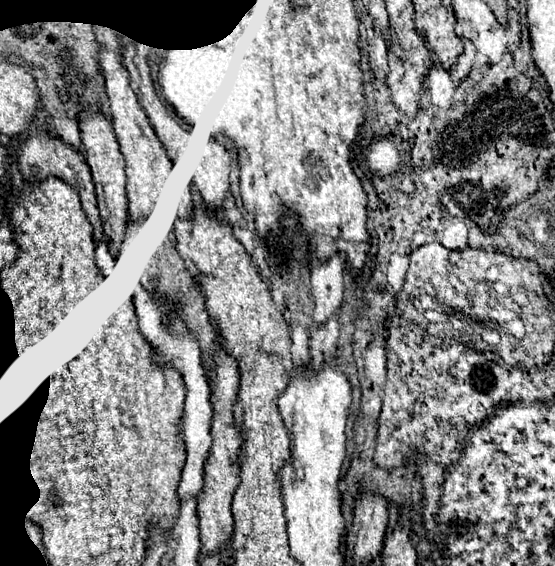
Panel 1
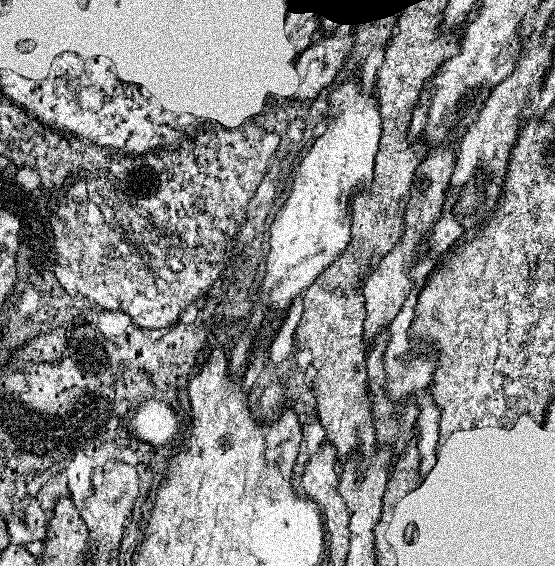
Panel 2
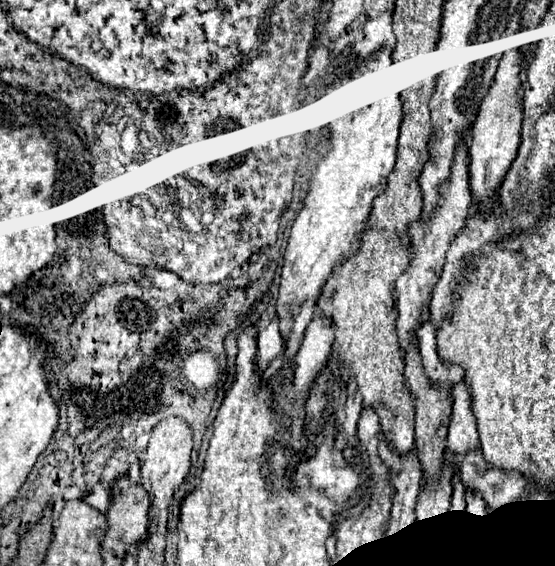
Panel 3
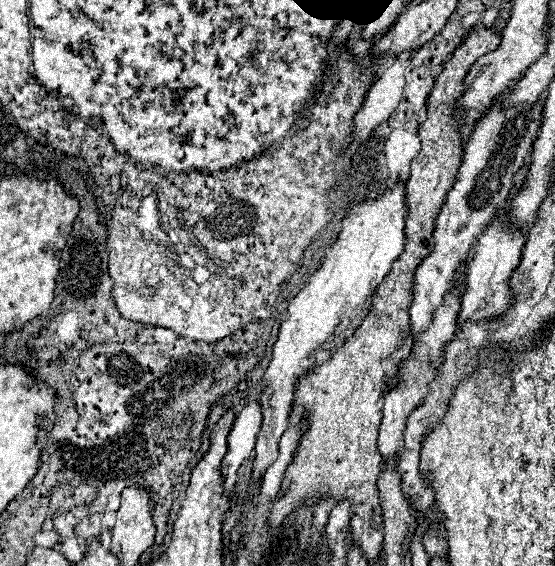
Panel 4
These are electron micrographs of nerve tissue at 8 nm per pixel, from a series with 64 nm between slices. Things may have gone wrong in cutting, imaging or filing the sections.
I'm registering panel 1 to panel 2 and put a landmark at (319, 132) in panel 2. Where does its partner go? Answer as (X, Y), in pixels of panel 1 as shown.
(337, 489)

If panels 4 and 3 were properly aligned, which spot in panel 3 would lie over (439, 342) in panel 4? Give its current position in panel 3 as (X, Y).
(448, 253)

